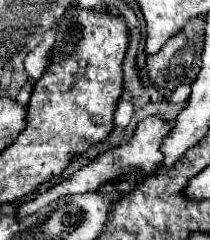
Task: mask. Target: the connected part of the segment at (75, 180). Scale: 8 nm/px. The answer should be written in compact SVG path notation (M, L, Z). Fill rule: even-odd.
M147 117L145 121L141 121L133 133L133 137L125 143L121 143L121 147L115 147L103 155L99 155L93 163L89 163L87 167L83 167L81 171L73 173L69 179L53 185L49 191L41 193L37 199L33 201L27 201L23 203L19 209L17 209L17 219L25 217L25 215L31 215L35 211L39 211L41 207L47 207L49 203L57 201L57 199L63 199L65 195L77 195L77 193L87 193L87 191L97 191L101 185L105 185L107 181L113 181L125 173L129 173L133 167L141 167L145 173L149 173L155 165L159 165L163 161L163 155L159 151L159 145L161 145L161 139L171 131L171 125L161 121L159 117Z

